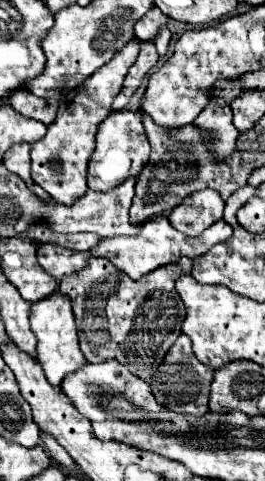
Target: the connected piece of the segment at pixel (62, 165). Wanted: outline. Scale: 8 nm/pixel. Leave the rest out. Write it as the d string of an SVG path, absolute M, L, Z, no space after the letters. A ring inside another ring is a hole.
M132 40L126 44L106 66L96 70L78 90L68 92L60 100L60 110L54 122L48 126L46 136L32 144L32 178L36 184L40 184L56 202L60 204L74 204L78 198L82 198L88 190L86 184L86 166L90 160L90 154L94 150L94 134L98 128L98 122L106 118L112 112L112 100L118 96L124 76L128 68L136 62L138 56L138 44Z

